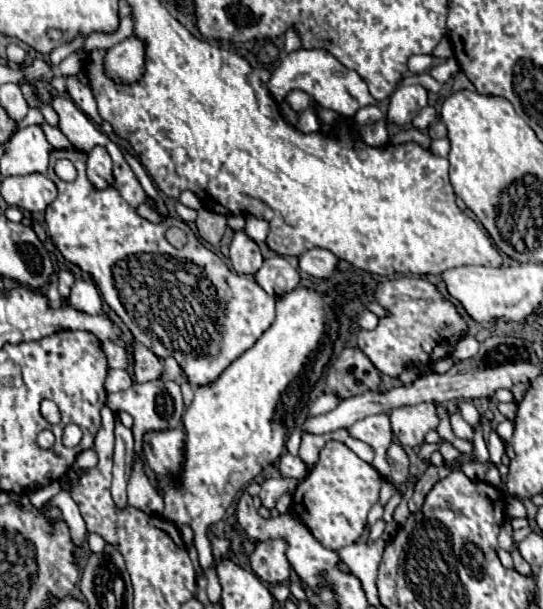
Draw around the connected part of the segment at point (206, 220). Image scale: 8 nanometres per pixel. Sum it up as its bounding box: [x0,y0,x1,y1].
[196,207,226,245]

